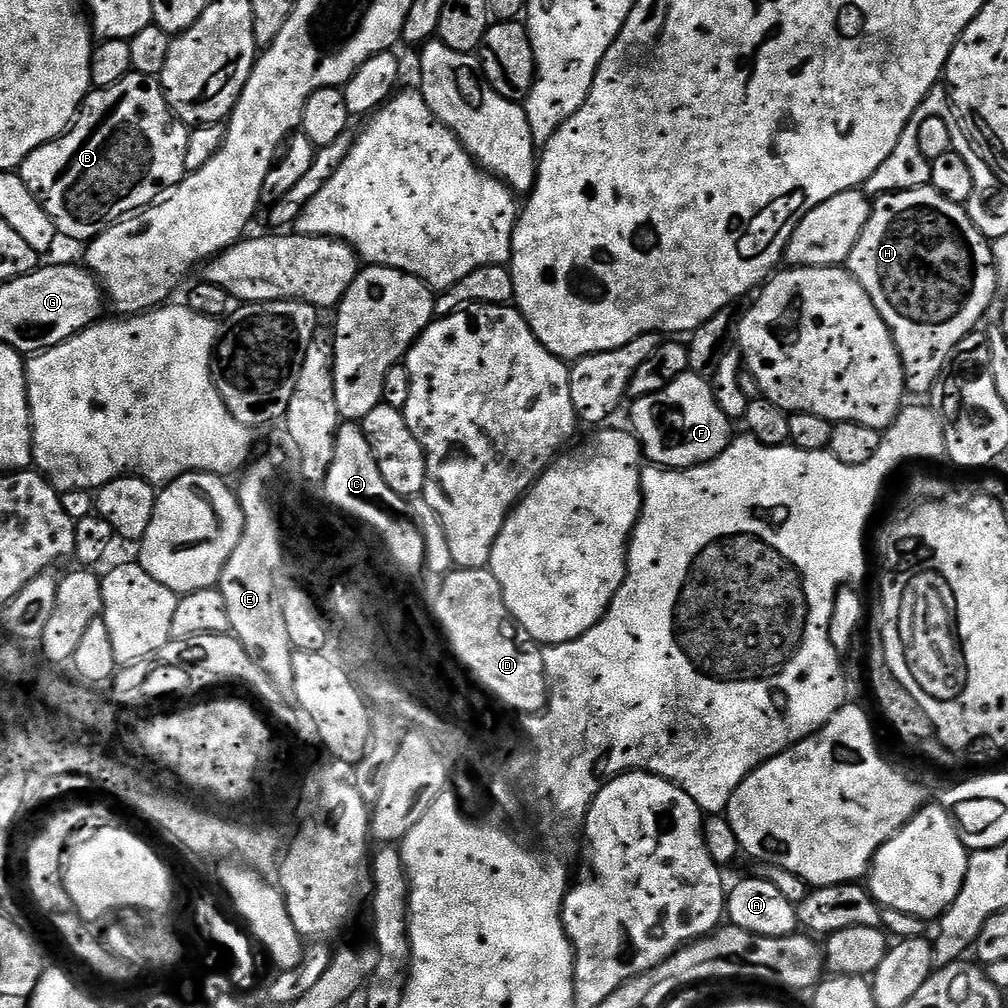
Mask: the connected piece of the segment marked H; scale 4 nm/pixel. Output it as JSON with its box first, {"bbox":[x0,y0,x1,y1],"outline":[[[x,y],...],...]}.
{"bbox":[846,186,1000,393],"outline":[[[931,186],[875,197],[870,218],[858,242],[854,242],[854,250],[850,250],[846,267],[862,290],[870,294],[878,314],[882,314],[902,358],[904,387],[909,393],[928,392],[931,388],[933,391],[937,387],[958,342],[977,331],[976,323],[987,314],[1000,288],[992,245],[970,222],[967,207],[950,202],[950,198]]]}

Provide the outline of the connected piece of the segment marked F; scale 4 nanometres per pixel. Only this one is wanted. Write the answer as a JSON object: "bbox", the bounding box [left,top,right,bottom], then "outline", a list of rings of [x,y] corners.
{"bbox":[631,371,734,468],"outline":[[[687,371],[674,378],[666,390],[631,401],[631,431],[640,442],[645,461],[662,468],[693,468],[708,464],[728,449],[734,439],[733,421],[718,406],[712,385],[705,377]]]}

